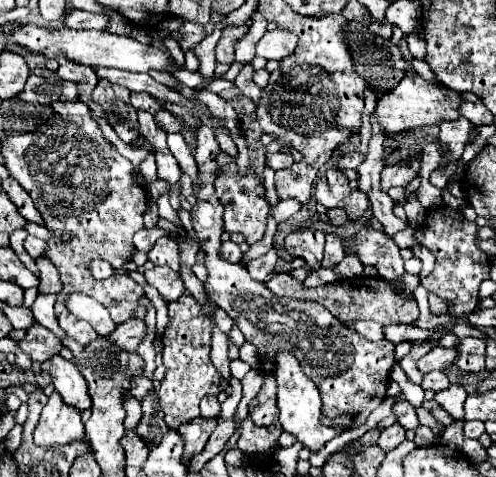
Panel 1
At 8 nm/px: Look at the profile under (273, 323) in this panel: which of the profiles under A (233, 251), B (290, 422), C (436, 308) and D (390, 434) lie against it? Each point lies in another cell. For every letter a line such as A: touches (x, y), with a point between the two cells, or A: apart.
A: touches (224, 257)
B: touches (308, 377)
C: apart
D: apart

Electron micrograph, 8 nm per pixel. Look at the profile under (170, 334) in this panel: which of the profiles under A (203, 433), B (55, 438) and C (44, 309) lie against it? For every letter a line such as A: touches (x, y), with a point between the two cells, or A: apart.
A: touches (187, 422)
B: apart
C: apart

